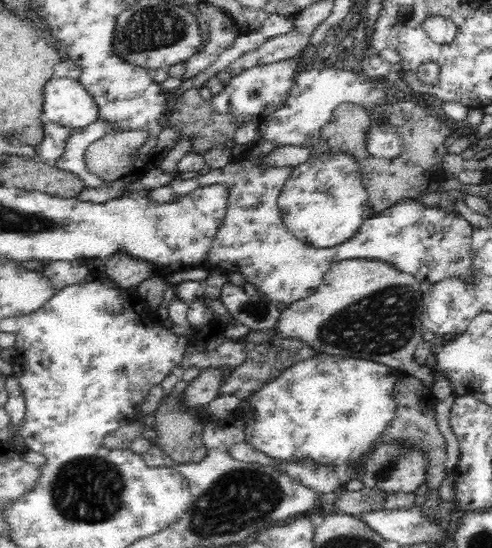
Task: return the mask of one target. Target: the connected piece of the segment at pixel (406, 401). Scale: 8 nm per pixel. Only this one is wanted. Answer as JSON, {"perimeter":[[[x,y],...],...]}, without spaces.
{"perimeter":[[[409,374],[395,382],[393,396],[396,400],[396,413],[382,432],[381,439],[387,442],[399,441],[403,445],[417,445],[427,450],[431,465],[427,472],[429,489],[424,494],[423,506],[426,506],[427,513],[431,514],[439,500],[439,486],[446,476],[444,465],[447,461],[446,438],[437,423],[436,398],[431,387],[423,385],[419,379]]]}

